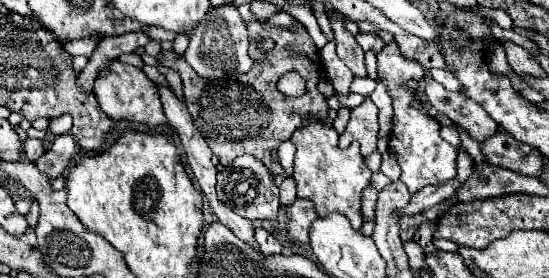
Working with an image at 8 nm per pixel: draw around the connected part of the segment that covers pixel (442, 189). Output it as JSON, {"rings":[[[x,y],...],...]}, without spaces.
{"rings":[[[445,181],[445,183],[437,183],[437,185],[427,185],[425,189],[417,191],[411,201],[405,205],[405,209],[397,211],[399,217],[405,217],[405,215],[417,215],[421,211],[427,211],[429,207],[449,199],[455,195],[455,191],[461,187],[459,181]]]}

